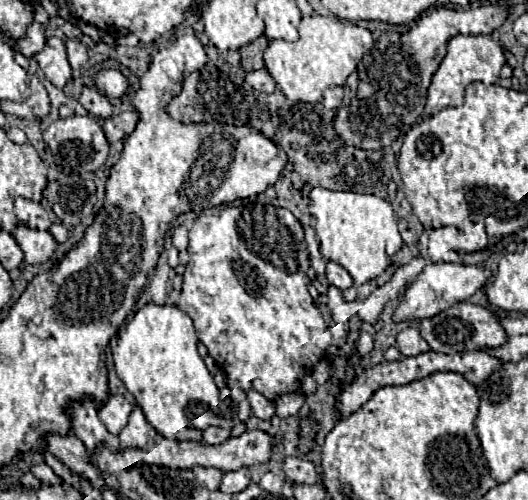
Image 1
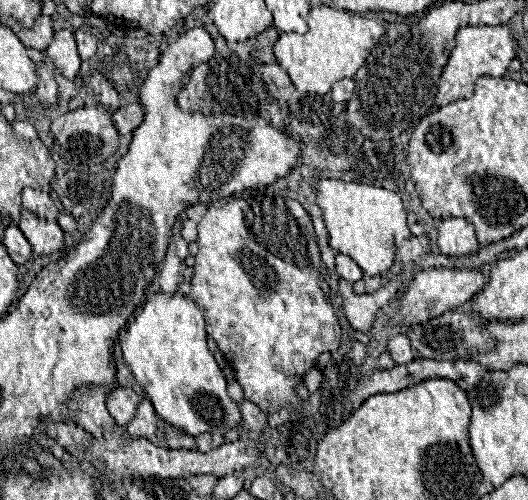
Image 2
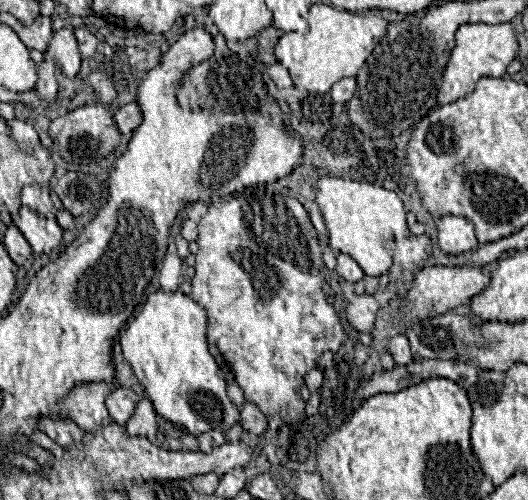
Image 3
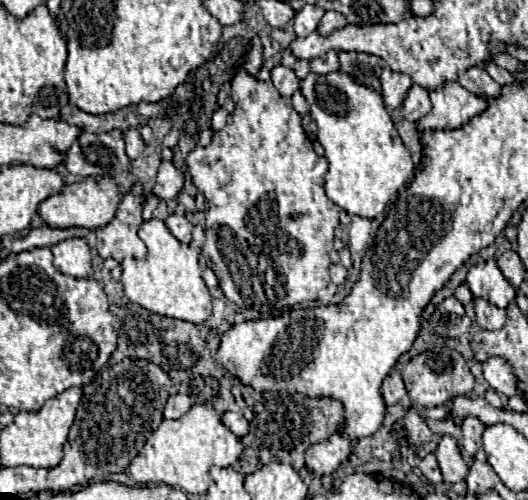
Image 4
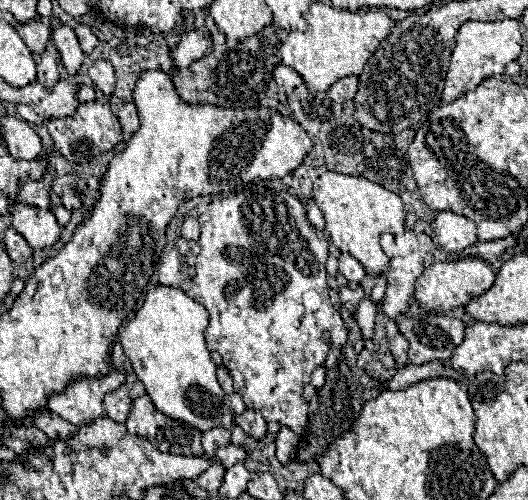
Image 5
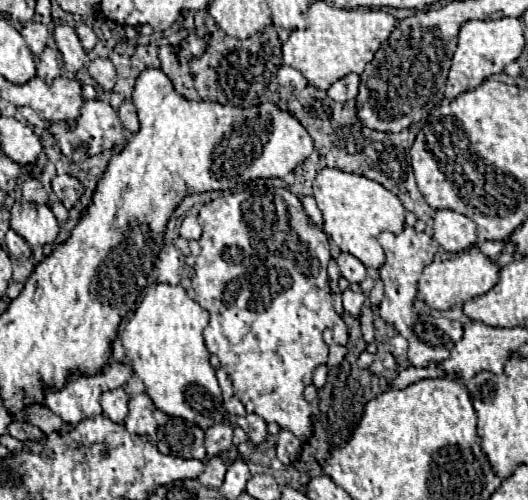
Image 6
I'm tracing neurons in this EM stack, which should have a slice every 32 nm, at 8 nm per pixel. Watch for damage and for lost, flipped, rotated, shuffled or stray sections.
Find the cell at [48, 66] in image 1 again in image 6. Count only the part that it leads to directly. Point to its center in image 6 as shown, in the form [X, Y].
[66, 37]

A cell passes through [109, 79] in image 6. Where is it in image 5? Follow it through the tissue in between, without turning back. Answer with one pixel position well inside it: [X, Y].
[103, 73]

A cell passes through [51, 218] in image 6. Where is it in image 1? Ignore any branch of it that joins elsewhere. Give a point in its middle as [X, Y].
[39, 246]

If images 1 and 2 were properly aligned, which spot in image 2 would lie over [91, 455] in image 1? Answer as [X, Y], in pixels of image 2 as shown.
[100, 448]

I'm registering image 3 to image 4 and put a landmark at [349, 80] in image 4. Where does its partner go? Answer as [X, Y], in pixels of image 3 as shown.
[188, 424]

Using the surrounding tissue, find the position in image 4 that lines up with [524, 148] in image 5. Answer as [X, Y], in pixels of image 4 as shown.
[0, 338]

